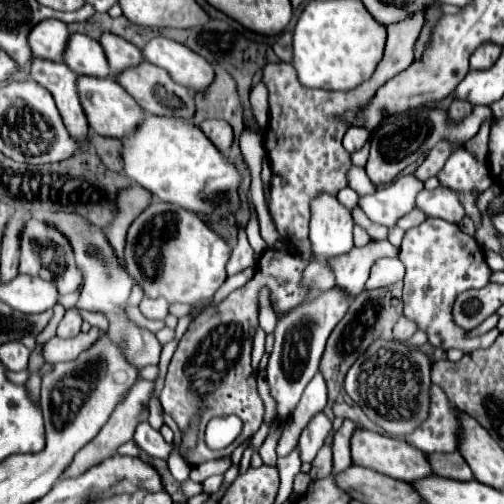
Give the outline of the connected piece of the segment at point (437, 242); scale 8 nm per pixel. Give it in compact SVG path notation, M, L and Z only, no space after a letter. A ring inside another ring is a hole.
M427 219L419 227L409 229L403 237L399 259L405 265L403 315L413 319L419 325L419 329L429 335L429 343L443 349L455 347L463 353L471 353L475 349L489 347L497 339L497 328L483 335L469 337L468 332L455 325L451 317L455 297L463 291L485 287L491 275L481 245L473 237L465 235L459 229L459 225L443 219Z

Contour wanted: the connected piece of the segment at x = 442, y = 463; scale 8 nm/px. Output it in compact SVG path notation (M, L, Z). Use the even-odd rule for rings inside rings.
M431 453L429 465L433 465L433 473L447 479L457 481L471 481L473 473L467 465L467 461L459 453Z

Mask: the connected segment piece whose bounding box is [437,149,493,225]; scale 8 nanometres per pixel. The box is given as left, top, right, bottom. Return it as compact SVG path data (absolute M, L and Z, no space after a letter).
M457 149L437 177L441 179L441 185L457 189L461 193L465 213L475 221L475 225L479 225L479 211L475 207L475 201L479 193L483 193L493 183L485 163L477 161L465 149Z

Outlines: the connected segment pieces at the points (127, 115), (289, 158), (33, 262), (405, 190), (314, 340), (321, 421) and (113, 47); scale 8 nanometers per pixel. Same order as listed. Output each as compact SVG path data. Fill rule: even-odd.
M79 75L77 93L81 97L81 107L85 109L89 127L103 137L123 139L125 135L133 133L137 129L139 121L143 119L143 111L137 105L137 101L133 101L133 97L129 97L129 93L111 77L99 79L99 77L81 77Z
M423 11L413 13L405 21L387 27L387 45L381 63L373 77L353 91L325 91L307 89L297 81L291 63L269 63L263 69L263 83L269 89L269 129L263 135L263 145L271 163L271 203L269 211L281 237L289 241L307 239L309 233L309 203L319 193L337 195L347 187L347 171L351 169L351 155L341 145L347 125L339 117L349 109L367 105L375 91L393 75L405 71L413 63L413 45L423 27Z
M29 219L21 231L19 273L31 273L31 275L39 275L43 279L55 281L59 295L65 295L67 291L75 291L81 283L81 271L77 269L75 253L73 253L73 247L69 245L69 239L59 229L53 229L53 225L39 219ZM47 249L49 249L49 257L43 257Z
M403 175L397 181L379 187L377 193L361 197L359 205L373 223L395 227L397 221L415 207L415 197L425 183L415 175Z
M335 285L333 289L329 289L329 293L321 293L321 297L313 297L313 301L305 301L277 319L275 347L267 365L267 379L269 379L271 395L277 401L279 417L289 417L297 407L305 385L319 371L319 359L323 355L327 337L347 313L349 303L351 297L345 297L345 293L341 293L341 289L337 289Z
M317 413L313 417L313 421L305 427L305 431L301 433L301 439L299 439L299 457L301 461L313 461L317 451L323 447L325 443L325 437L329 435L331 431L331 421L325 417L325 413Z
M103 33L101 39L99 39L101 47L105 49L105 55L107 55L107 61L109 61L109 69L111 69L111 75L115 77L117 73L129 69L129 67L135 67L143 61L143 55L141 51L125 41L123 37L117 37L113 33Z

